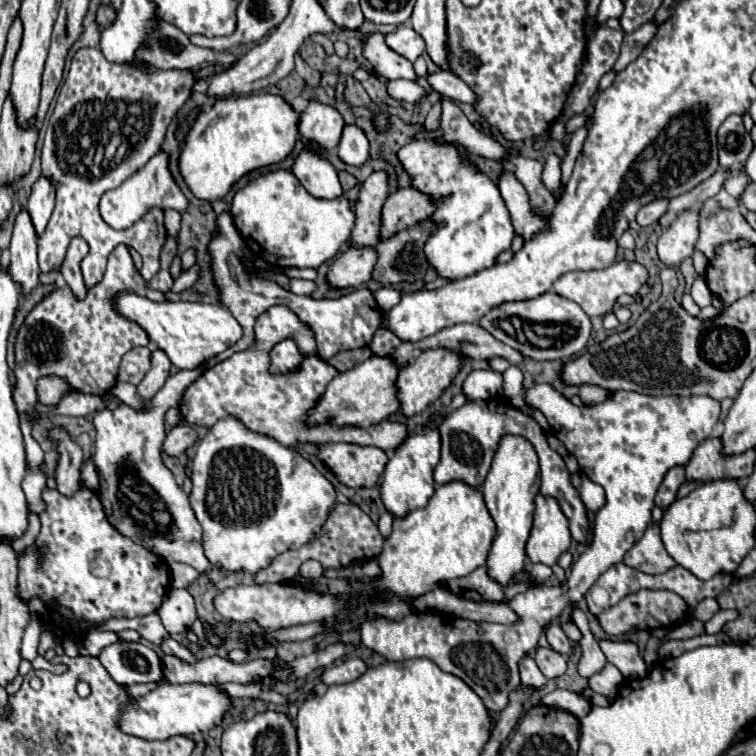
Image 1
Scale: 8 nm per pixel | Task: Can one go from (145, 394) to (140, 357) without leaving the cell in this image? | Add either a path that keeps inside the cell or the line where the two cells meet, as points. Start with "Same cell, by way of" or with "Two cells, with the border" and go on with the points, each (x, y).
Two cells, with the border (137, 386), (142, 382), (142, 379), (144, 379), (146, 373), (148, 373), (148, 371), (150, 370), (152, 347)

